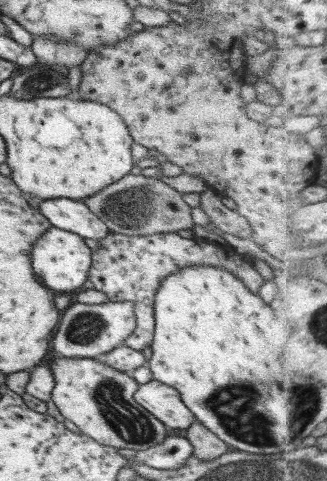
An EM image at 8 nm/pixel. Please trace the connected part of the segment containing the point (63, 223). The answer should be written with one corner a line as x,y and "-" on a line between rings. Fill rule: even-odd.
49,198
37,201
36,207
51,226
83,239
103,239
109,232
107,226
79,200

